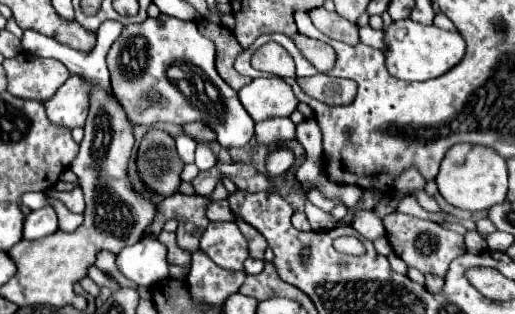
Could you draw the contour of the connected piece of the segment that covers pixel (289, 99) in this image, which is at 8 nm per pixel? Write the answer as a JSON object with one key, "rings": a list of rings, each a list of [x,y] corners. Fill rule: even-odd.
{"rings":[[[278,76],[256,78],[244,86],[238,96],[254,122],[262,122],[274,116],[290,116],[298,106],[292,88]]]}

